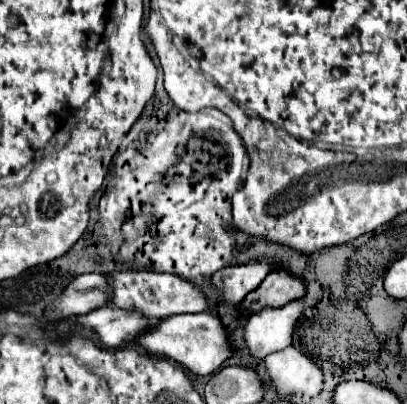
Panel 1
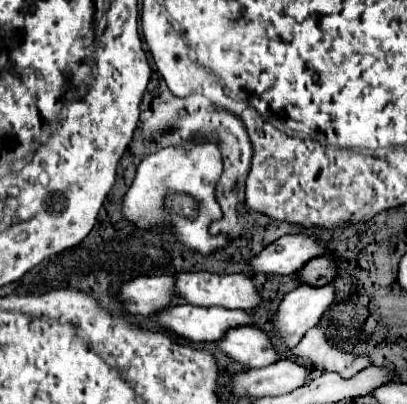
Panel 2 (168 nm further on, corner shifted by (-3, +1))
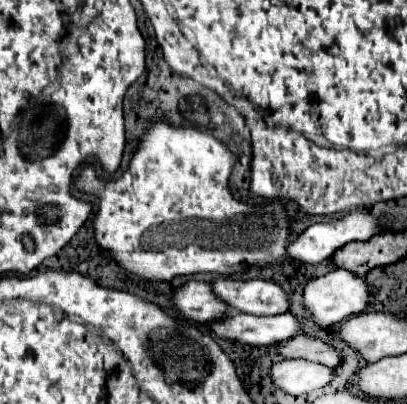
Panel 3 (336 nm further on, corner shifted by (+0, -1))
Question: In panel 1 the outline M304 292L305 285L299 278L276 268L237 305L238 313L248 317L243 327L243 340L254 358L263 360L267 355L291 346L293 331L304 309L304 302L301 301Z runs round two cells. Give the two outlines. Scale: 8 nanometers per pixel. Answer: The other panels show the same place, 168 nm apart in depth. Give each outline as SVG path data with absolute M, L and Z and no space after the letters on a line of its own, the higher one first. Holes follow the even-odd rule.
M276 268L237 305L238 313L248 317L264 308L282 307L290 301L301 300L304 292L305 285L299 278Z
M295 300L248 316L243 327L243 340L250 354L263 360L267 355L291 346L293 331L303 309L304 302Z

